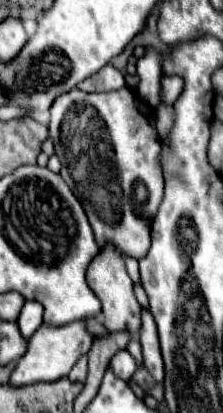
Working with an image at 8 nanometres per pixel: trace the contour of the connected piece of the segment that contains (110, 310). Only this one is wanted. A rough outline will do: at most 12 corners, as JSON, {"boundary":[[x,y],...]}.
{"boundary":[[114,246],[90,262],[86,282],[106,330],[140,328],[140,304]]}

